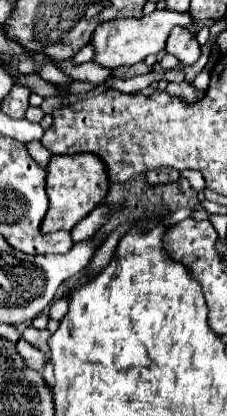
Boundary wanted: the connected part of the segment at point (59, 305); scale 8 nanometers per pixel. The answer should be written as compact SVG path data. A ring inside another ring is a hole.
M60 297L60 299L56 299L56 301L52 303L52 307L50 307L50 311L48 311L48 317L60 321L60 319L66 315L66 311L68 311L68 301L66 301L64 297Z

